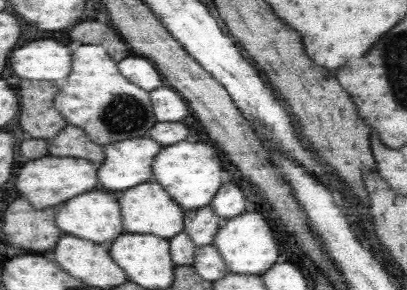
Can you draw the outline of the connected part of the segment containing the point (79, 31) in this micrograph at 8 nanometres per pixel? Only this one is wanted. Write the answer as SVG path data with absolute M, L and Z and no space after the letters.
M86 18L72 28L74 28L74 30L70 30L72 40L78 40L87 45L90 43L102 45L118 61L126 58L126 52L128 52L126 44L120 40L120 35L116 34L108 24Z

